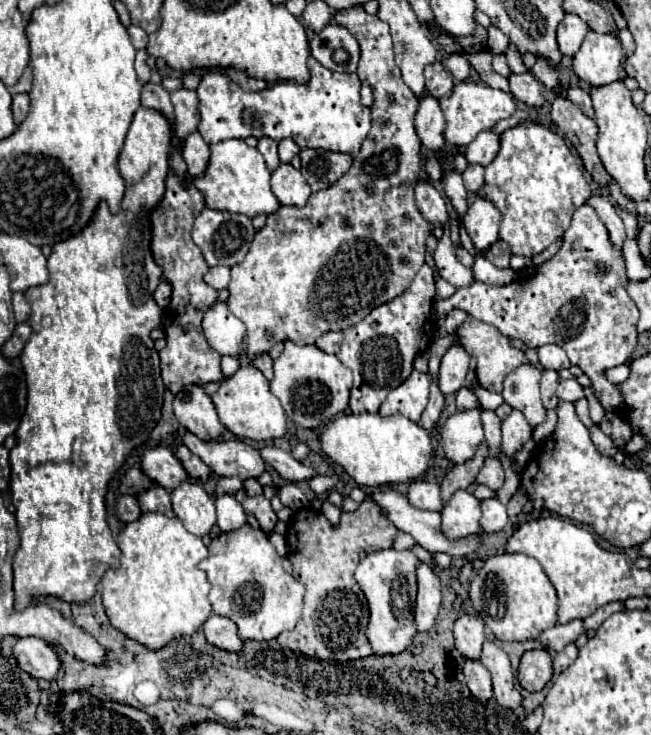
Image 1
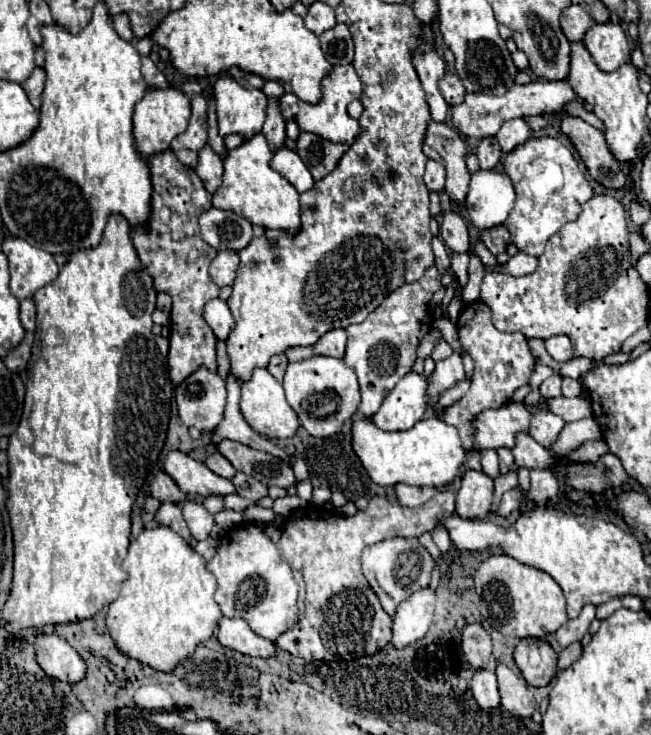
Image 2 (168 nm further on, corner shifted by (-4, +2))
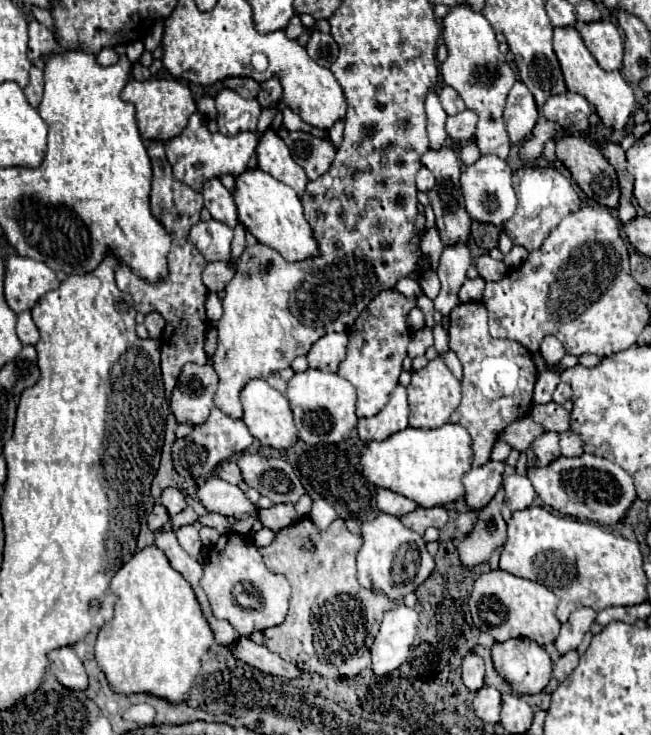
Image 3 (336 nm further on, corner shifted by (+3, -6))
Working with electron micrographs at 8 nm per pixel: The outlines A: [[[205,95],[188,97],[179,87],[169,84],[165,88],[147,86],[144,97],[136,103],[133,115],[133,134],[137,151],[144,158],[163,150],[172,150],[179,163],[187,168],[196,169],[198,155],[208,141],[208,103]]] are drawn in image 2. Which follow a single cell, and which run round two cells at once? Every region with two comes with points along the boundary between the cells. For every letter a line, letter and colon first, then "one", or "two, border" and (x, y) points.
A: two, border (191, 97), (190, 117), (187, 125), (183, 132), (171, 140), (169, 148)

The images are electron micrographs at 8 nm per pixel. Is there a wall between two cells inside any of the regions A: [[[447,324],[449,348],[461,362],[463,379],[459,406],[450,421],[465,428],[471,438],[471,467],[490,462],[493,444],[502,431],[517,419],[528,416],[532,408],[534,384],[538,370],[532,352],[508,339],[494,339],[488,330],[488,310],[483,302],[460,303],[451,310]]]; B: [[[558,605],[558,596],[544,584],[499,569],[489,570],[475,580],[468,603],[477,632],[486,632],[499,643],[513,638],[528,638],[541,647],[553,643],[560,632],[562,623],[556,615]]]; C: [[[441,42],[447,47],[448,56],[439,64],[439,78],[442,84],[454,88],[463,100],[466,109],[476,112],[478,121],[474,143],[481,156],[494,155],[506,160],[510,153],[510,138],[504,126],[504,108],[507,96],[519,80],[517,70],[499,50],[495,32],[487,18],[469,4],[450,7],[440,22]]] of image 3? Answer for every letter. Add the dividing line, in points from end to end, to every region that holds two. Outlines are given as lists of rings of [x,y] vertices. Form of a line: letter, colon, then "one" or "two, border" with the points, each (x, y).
A: one
B: one
C: one

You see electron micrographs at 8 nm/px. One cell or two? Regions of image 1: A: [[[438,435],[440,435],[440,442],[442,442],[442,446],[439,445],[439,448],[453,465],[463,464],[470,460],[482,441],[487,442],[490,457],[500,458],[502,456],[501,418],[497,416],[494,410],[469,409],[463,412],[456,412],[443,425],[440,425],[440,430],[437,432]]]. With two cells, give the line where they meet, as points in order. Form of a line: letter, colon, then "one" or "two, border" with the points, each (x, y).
A: two, border (481, 409), (479, 417), (485, 440)

